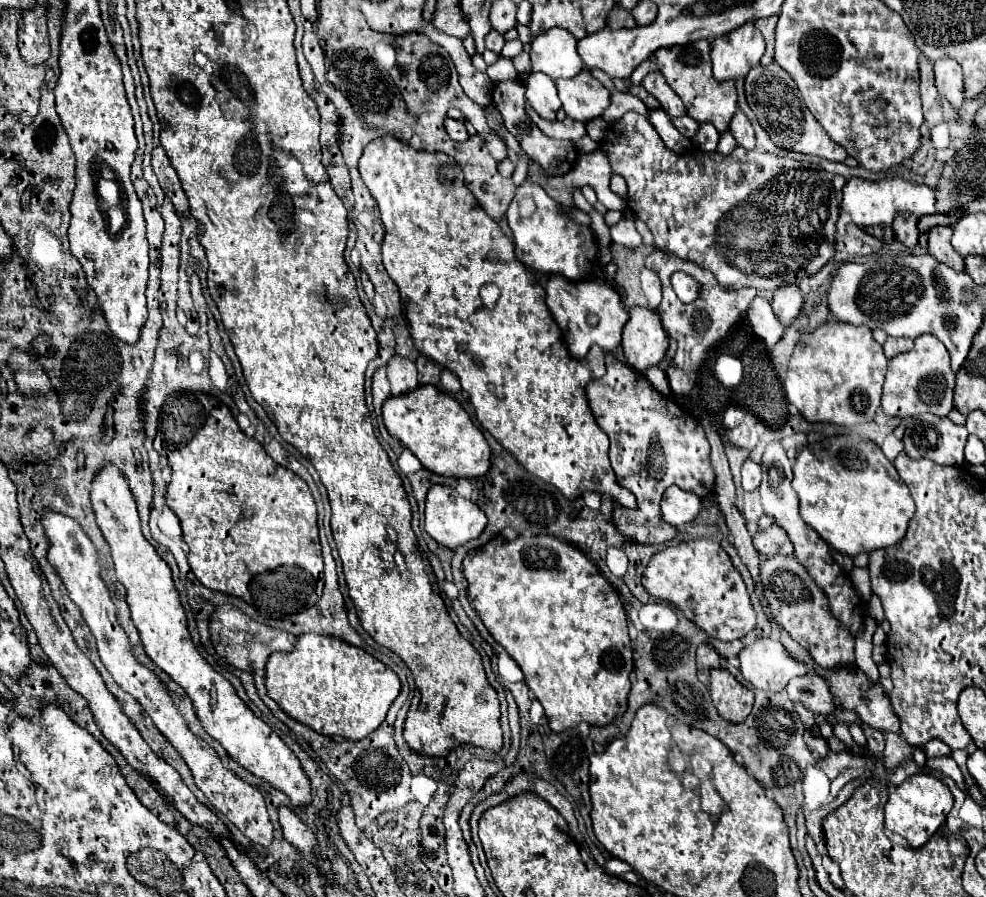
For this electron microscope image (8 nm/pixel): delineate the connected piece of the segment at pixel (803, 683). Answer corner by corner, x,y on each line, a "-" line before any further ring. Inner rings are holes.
807,671
803,677
795,677
787,685
787,695
791,701
799,701
807,709
823,715
833,713
835,707
827,681
819,677
815,671

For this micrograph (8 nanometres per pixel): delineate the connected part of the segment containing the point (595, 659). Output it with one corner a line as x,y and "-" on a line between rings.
497,535
463,559
463,573
469,583
467,593
475,611
479,611
479,617
493,639
503,645
521,667
525,683
541,701
553,731
559,733
581,721
603,727
623,715
631,689
629,675
633,671
627,615
617,591
583,551
569,541
547,535
519,535
513,541

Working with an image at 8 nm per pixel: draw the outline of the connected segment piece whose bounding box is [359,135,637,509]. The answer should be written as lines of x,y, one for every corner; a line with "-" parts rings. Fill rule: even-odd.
385,135
385,137
379,137
375,141
371,141
361,159
359,159
359,173
361,173
361,179
363,183
369,187
371,195
375,197
377,201
377,207
381,211
381,221
385,225
385,241
383,241
383,265
387,269
387,273
391,275
391,279
397,283
399,287
399,293
401,293
401,305
405,309
405,315
407,315
407,321
409,321
409,333
413,337
413,343
415,347
425,353
427,357
431,357
433,361
437,361
439,365
443,365
445,369
453,371
459,381
461,381
461,387
463,391
469,393
471,397
471,403
475,405
475,411
477,411
477,419
479,423
503,445
503,449
507,449
509,453
513,453
513,457
519,459
519,463
533,475
537,475
539,479
555,485
564,497
567,499
577,499
581,497
585,491
595,491
595,493
601,493
601,495
609,495
617,505
621,507
631,507
631,509
637,509
637,501
635,501
635,495
629,493
627,489
619,487
617,485
617,479
615,479
615,473
609,465
609,439
607,435
601,431
601,427
595,423
595,417
587,405
587,399
585,399
585,387
589,383
589,379
593,379
593,371
587,367
585,361
573,361
569,357
569,351
567,351
567,345
563,341
563,333
557,325
557,321
551,317
549,309
545,302
545,290
538,283
533,271
527,269
521,261
515,259
515,253
513,253
513,243
507,239
507,235
501,231
501,227
479,207
479,205
471,205
471,191
467,191
467,187
463,185
463,171
461,167
457,165
457,161
445,153
427,153
427,151
415,151
411,149
409,145
401,143
399,139
391,137
391,135
-
485,281
489,283
495,283
499,289
501,289
501,297
497,299
497,305
493,309
487,309
481,301
481,295
479,295
479,289
481,285
485,285

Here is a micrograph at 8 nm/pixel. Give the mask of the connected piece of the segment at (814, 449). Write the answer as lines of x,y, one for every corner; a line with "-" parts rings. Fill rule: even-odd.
855,433
827,437
801,449
793,465
793,489
797,491
801,501
803,521
811,525
831,549
849,557
899,543
905,537
907,525
915,513
915,503
909,495
909,489
901,483
901,477
895,471
893,463
873,441
861,439

